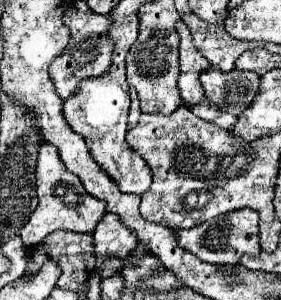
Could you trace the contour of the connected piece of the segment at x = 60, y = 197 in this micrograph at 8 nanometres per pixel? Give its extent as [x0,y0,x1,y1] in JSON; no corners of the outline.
[21,142,107,248]

